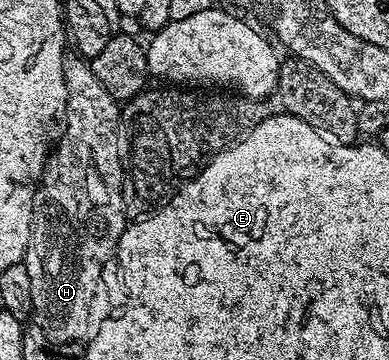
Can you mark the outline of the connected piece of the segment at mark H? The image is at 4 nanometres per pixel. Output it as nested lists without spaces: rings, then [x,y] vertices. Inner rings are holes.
[[[74,53],[74,55],[70,54],[63,66],[63,114],[65,127],[59,131],[59,138],[56,140],[48,163],[45,164],[45,173],[41,176],[41,181],[37,185],[37,191],[31,200],[31,230],[29,233],[29,244],[24,248],[25,258],[23,260],[27,273],[31,276],[33,315],[36,322],[40,323],[42,332],[49,343],[55,339],[78,340],[84,337],[86,311],[89,311],[90,298],[95,295],[95,291],[99,287],[99,279],[103,269],[101,260],[116,252],[117,242],[121,240],[121,234],[125,232],[127,226],[127,212],[125,210],[125,202],[123,201],[125,164],[127,162],[126,156],[123,154],[123,111],[119,106],[118,100],[113,99],[111,93],[99,83],[99,79],[95,77],[90,64],[77,53]]]

